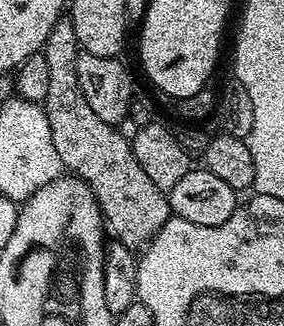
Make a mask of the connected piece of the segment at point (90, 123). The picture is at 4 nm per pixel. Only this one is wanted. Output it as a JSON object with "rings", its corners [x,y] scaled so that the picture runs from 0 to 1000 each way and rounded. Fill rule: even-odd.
{"rings":[[[215,58],[201,67],[187,95],[173,95],[173,120],[144,156],[158,169],[158,193],[173,193],[173,291],[158,291],[144,319],[173,365],[173,414],[187,414],[187,445],[197,451],[201,475],[211,479],[218,515],[239,534],[289,549],[327,586],[387,724],[408,739],[440,745],[440,758],[479,770],[500,767],[609,663],[592,595],[560,580],[553,561],[525,549],[525,537],[511,537],[496,500],[482,500],[468,475],[458,429],[444,417],[433,423],[408,387],[370,377],[370,365],[327,353],[327,328],[299,316],[299,291],[285,291],[285,255],[271,255],[271,181],[285,153],[271,95],[257,95],[250,61]]]}

